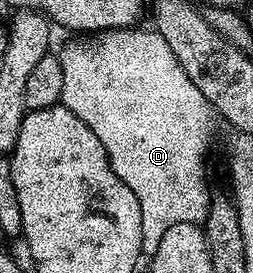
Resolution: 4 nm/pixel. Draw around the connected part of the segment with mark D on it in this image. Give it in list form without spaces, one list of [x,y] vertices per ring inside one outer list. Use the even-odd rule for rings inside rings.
[[[122,29],[106,31],[94,43],[69,43],[59,58],[63,65],[63,97],[60,106],[66,107],[103,144],[111,169],[139,197],[143,217],[142,252],[151,257],[163,241],[163,233],[171,225],[200,224],[209,212],[211,190],[205,180],[205,158],[209,155],[209,142],[213,139],[213,107],[199,93],[195,81],[183,73],[183,65],[171,53],[171,45],[163,41],[156,29]]]

